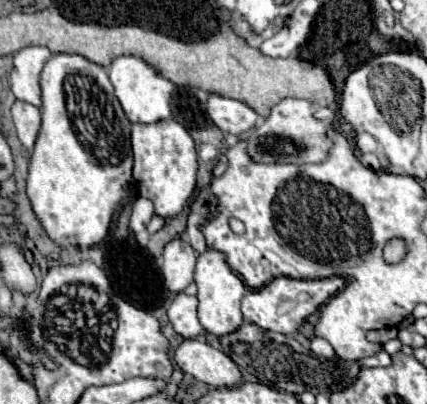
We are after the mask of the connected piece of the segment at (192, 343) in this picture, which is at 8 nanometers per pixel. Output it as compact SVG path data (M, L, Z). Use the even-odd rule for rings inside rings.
M185 339L173 353L173 359L183 373L211 387L237 387L243 383L243 375L237 363L213 345L197 339Z

